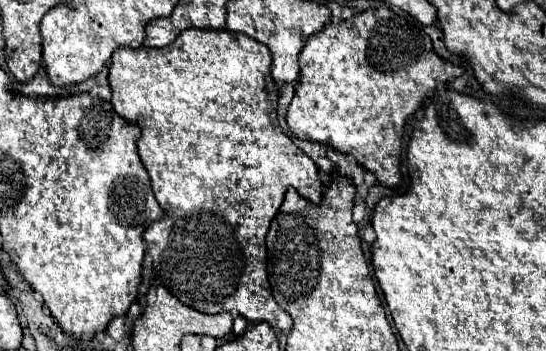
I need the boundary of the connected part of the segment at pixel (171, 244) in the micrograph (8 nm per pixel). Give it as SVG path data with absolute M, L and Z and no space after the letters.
M185 29L175 43L161 47L161 49L147 49L147 47L119 47L113 51L111 55L111 65L109 65L109 85L113 89L113 107L117 111L119 117L135 123L141 127L141 137L137 141L139 147L139 157L145 165L145 169L149 171L151 183L153 183L153 193L157 203L161 205L165 217L151 223L145 231L145 241L147 241L147 251L153 257L153 267L155 267L155 281L163 287L167 287L179 301L183 301L189 307L195 307L201 313L207 315L215 315L221 311L235 311L239 315L243 315L247 321L251 323L259 323L259 321L267 321L273 329L279 329L283 333L287 333L293 327L293 319L291 315L287 315L287 311L283 311L269 289L269 281L267 281L267 251L265 251L265 235L269 229L271 219L275 217L279 205L283 203L285 191L287 187L295 187L299 191L301 197L313 201L313 203L321 203L321 195L323 195L323 183L319 179L319 169L313 163L313 159L309 159L279 127L277 121L277 103L279 103L279 91L275 81L271 79L271 51L247 37L245 33L231 33L227 29Z

